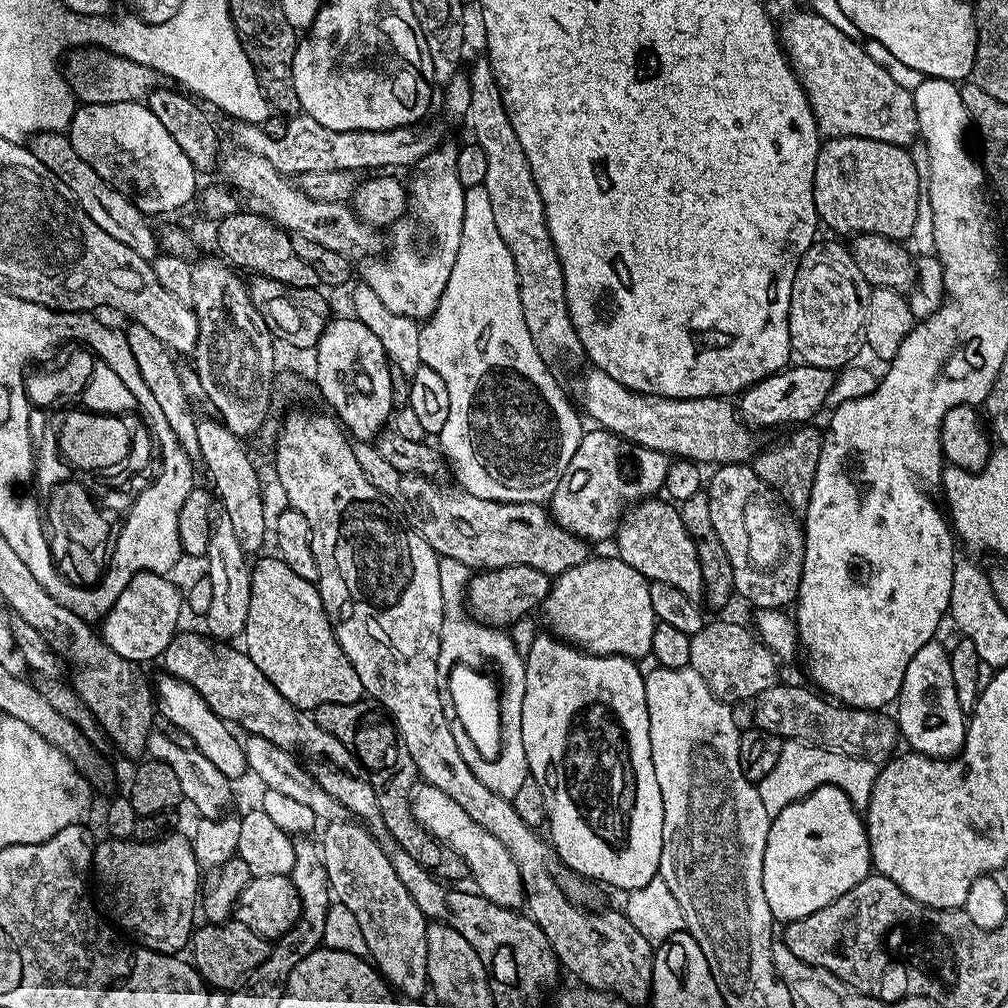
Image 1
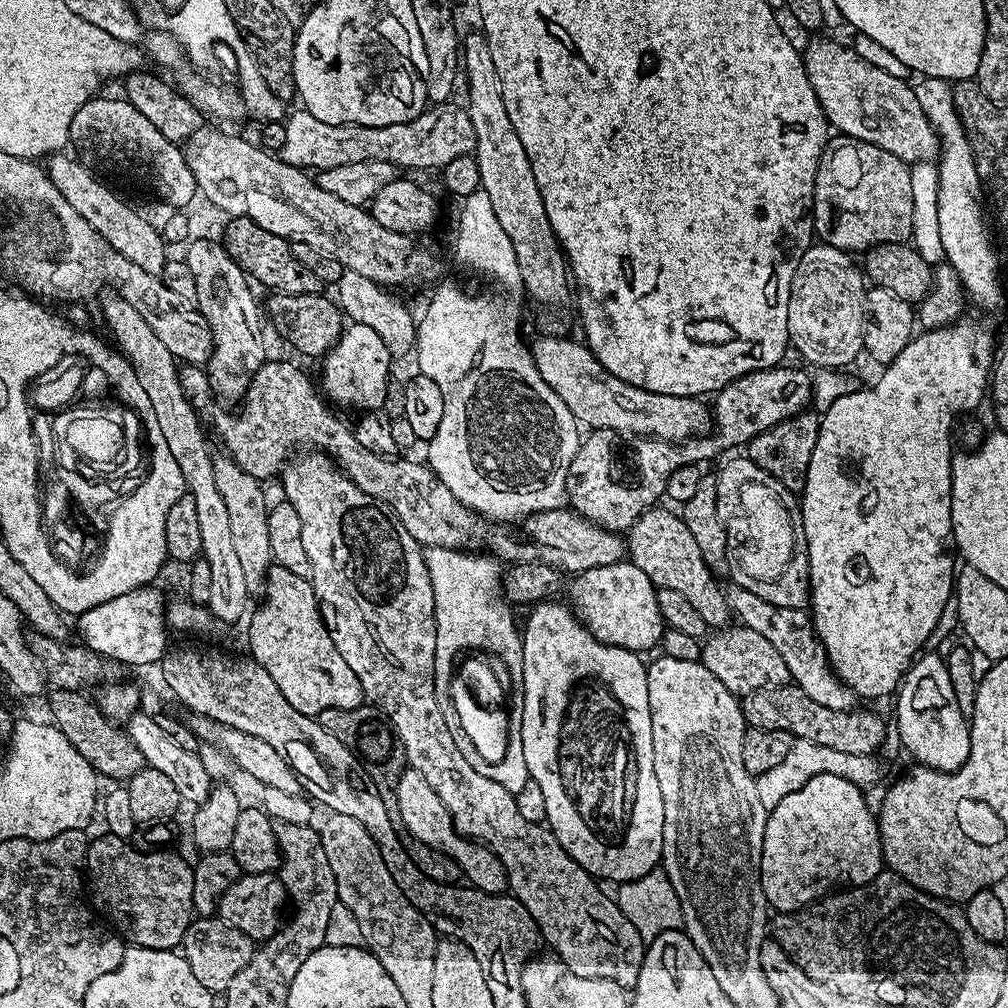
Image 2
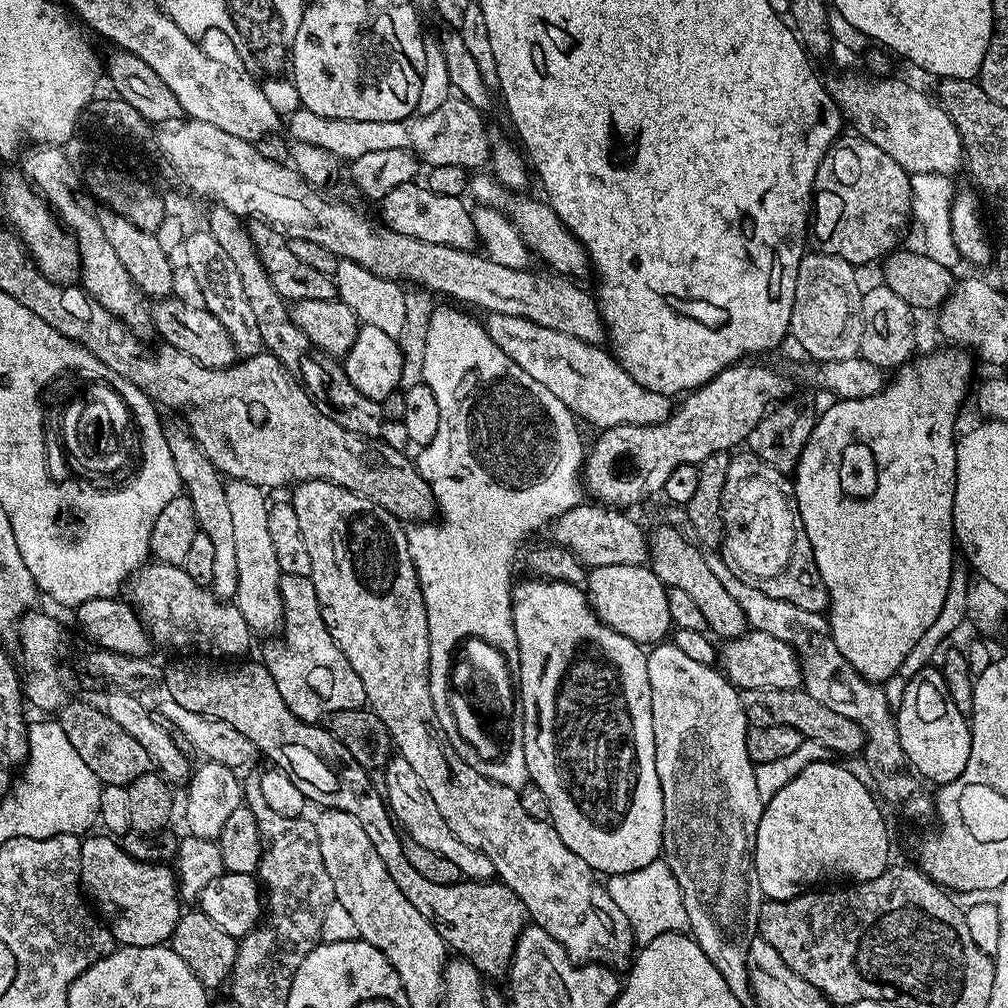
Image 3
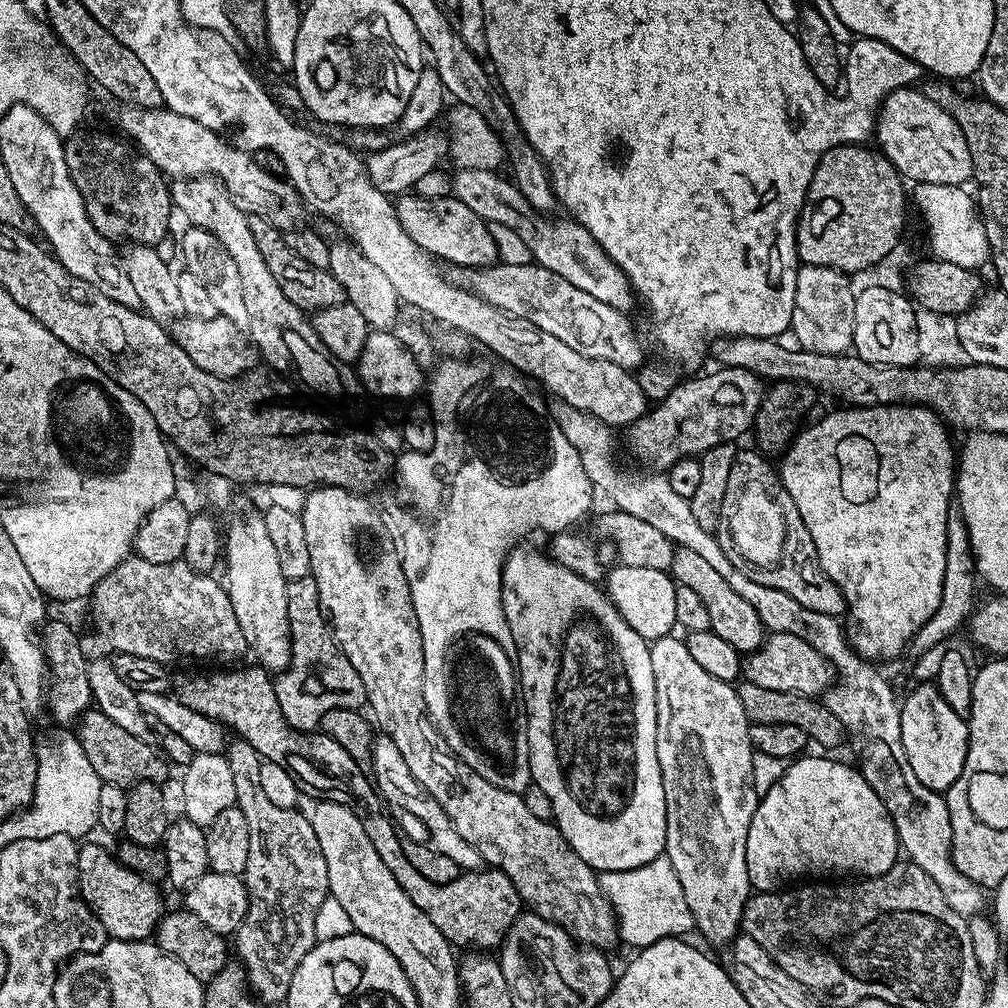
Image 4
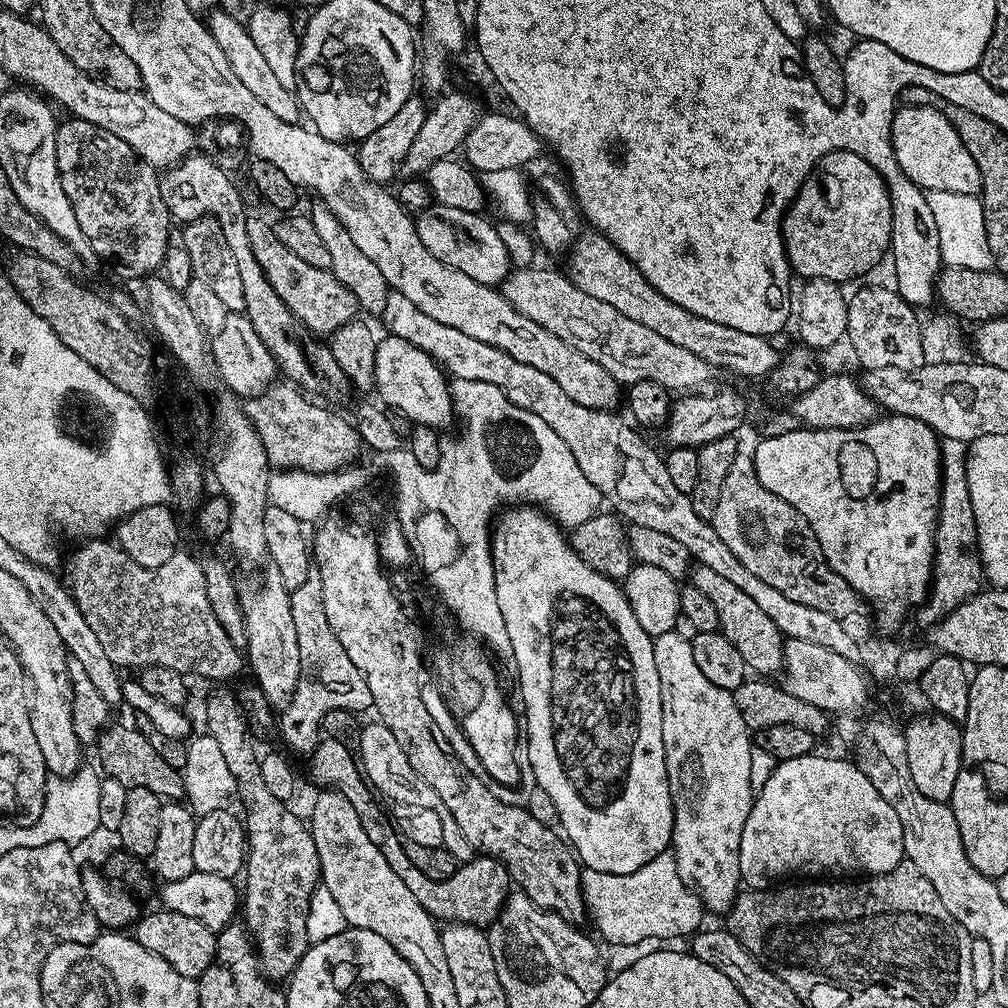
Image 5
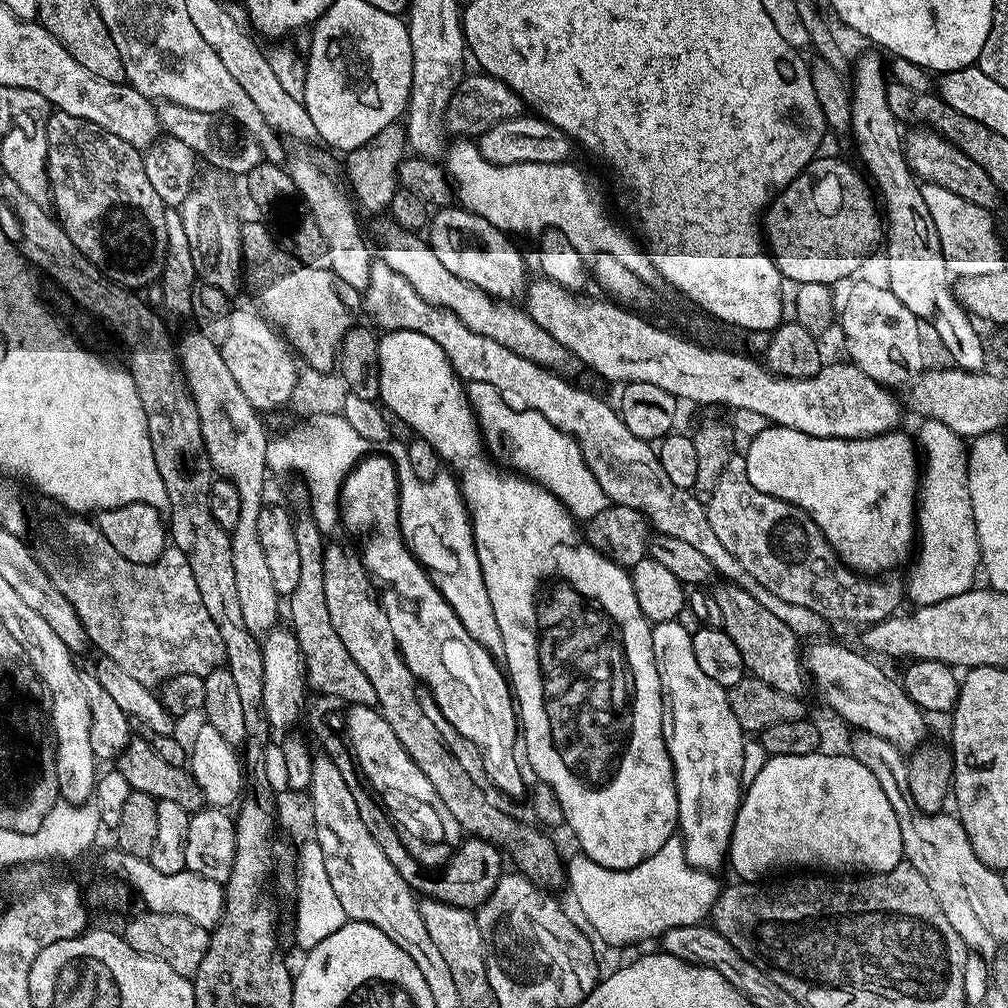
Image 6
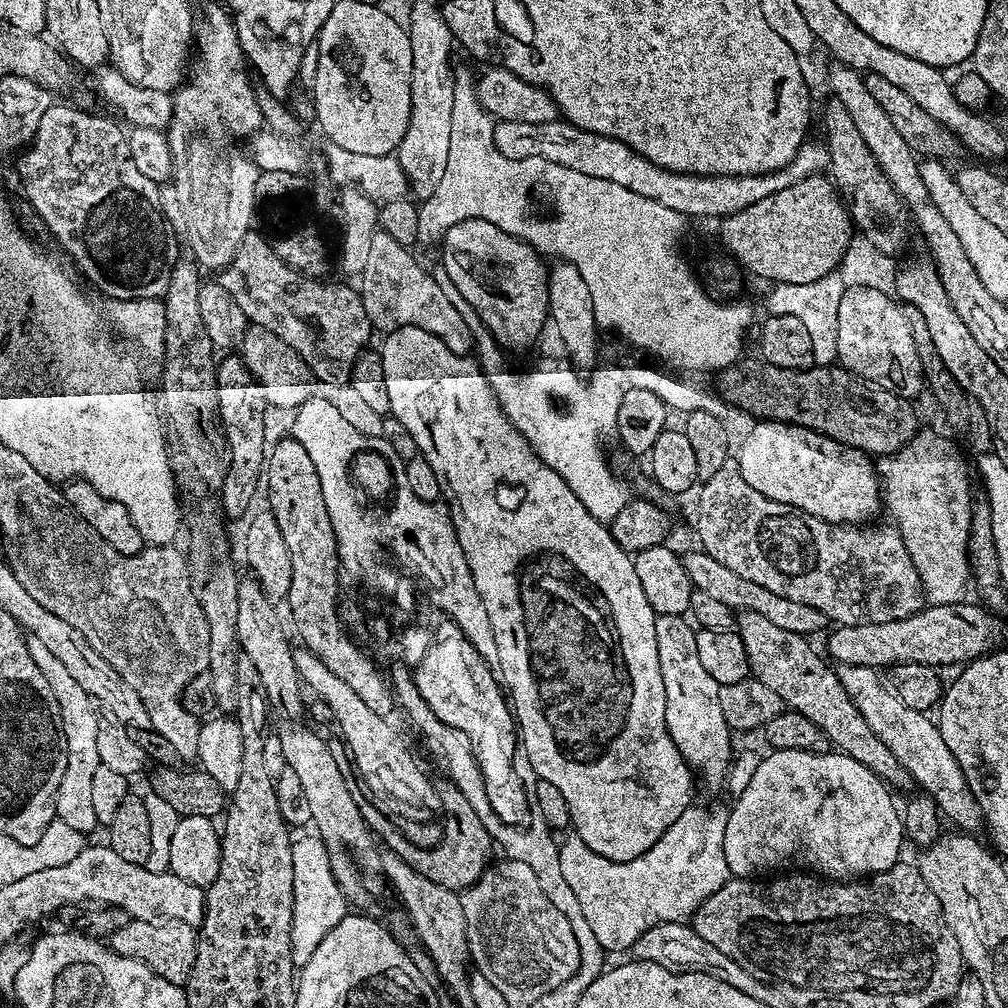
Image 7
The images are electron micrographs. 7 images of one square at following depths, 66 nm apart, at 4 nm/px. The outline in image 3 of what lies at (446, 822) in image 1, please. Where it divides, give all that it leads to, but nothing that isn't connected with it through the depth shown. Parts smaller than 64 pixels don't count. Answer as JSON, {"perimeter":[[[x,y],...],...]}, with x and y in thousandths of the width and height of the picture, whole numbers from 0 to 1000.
{"perimeter":[[[396,748],[390,749],[381,759],[379,769],[381,769],[379,786],[383,791],[385,805],[392,811],[403,828],[411,831],[411,835],[415,835],[415,839],[423,839],[423,843],[442,851],[442,855],[450,855],[450,859],[454,859],[460,873],[493,872],[490,855],[482,851],[482,847],[470,843],[470,839],[462,839],[462,835],[458,835],[458,831],[454,831],[450,823],[442,819],[442,812],[435,808],[435,800],[431,800],[431,792],[427,792],[427,788],[419,780],[419,772],[411,768],[403,752],[399,752]]]}

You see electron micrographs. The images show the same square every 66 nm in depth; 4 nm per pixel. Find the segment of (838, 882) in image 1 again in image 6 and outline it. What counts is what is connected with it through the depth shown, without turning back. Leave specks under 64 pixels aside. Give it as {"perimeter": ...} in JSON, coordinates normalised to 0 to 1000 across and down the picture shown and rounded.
{"perimeter":[[[814,744],[799,750],[762,750],[756,764],[752,764],[752,772],[748,772],[748,776],[744,776],[737,783],[734,802],[730,806],[730,814],[728,815],[726,830],[722,836],[722,848],[720,850],[724,861],[726,857],[727,863],[734,868],[731,870],[735,874],[754,875],[765,870],[762,869],[765,865],[774,865],[777,861],[794,861],[790,863],[801,863],[806,867],[816,865],[821,867],[864,867],[887,863],[887,859],[891,859],[897,853],[895,823],[891,815],[891,808],[887,808],[887,800],[883,800],[875,780],[871,780],[871,772],[867,772],[867,768],[863,768],[863,764],[859,764],[859,760],[855,760],[855,756],[851,756],[846,749],[820,750],[819,746]]]}

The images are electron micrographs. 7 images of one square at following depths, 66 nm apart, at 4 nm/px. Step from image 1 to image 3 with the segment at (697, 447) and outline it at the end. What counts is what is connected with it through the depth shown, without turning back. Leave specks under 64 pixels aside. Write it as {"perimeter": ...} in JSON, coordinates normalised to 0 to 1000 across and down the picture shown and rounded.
{"perimeter":[[[487,311],[482,324],[486,335],[526,375],[538,379],[558,403],[567,408],[568,413],[588,421],[591,427],[609,423],[645,423],[655,421],[669,408],[669,401],[660,390],[641,387],[612,359],[606,348],[590,341],[560,331],[554,327],[531,321],[521,314]]]}

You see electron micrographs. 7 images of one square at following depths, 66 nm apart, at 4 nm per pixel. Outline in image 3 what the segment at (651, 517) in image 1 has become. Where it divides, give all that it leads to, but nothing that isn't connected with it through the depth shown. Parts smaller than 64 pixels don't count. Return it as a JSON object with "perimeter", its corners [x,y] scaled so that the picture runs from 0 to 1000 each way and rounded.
{"perimeter":[[[663,520],[657,521],[651,529],[646,529],[643,550],[647,568],[658,577],[660,583],[678,585],[685,589],[685,593],[688,593],[688,598],[695,603],[696,610],[700,612],[702,627],[707,632],[715,631],[715,636],[721,637],[737,631],[743,626],[743,622],[740,609],[736,609],[736,601],[728,597],[727,591],[716,581],[716,576],[709,571],[708,565],[704,565],[699,549],[682,531],[680,532]]]}

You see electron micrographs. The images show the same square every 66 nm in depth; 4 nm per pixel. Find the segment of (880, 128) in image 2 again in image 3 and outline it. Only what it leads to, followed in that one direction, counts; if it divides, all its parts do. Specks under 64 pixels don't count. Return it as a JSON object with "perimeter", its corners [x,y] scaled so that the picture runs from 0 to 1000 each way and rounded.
{"perimeter":[[[833,75],[823,83],[825,98],[833,106],[836,118],[845,122],[844,130],[848,134],[854,139],[867,141],[871,149],[879,149],[879,153],[903,173],[943,176],[944,171],[954,167],[956,146],[950,129],[922,92],[921,96],[897,79],[857,75]]]}

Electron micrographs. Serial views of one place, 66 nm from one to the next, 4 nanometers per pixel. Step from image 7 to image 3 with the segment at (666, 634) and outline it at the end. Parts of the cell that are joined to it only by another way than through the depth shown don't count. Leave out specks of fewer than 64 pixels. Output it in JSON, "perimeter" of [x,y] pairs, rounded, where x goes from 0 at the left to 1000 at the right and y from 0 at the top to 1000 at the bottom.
{"perimeter":[[[668,637],[650,640],[642,652],[651,763],[659,801],[657,849],[669,871],[673,871],[687,932],[696,938],[712,966],[720,970],[720,978],[724,978],[726,985],[741,993],[744,988],[742,938],[751,928],[750,916],[756,896],[746,844],[760,797],[752,788],[750,763],[740,748],[740,728],[744,719],[734,695],[734,687],[717,666],[707,660],[688,657]]]}

